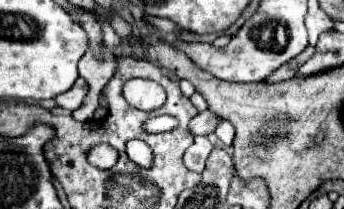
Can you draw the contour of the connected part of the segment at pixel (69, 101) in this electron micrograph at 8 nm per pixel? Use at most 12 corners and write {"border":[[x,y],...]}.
{"border":[[77,77],[69,91],[55,97],[59,107],[73,111],[83,103],[87,83]]}

